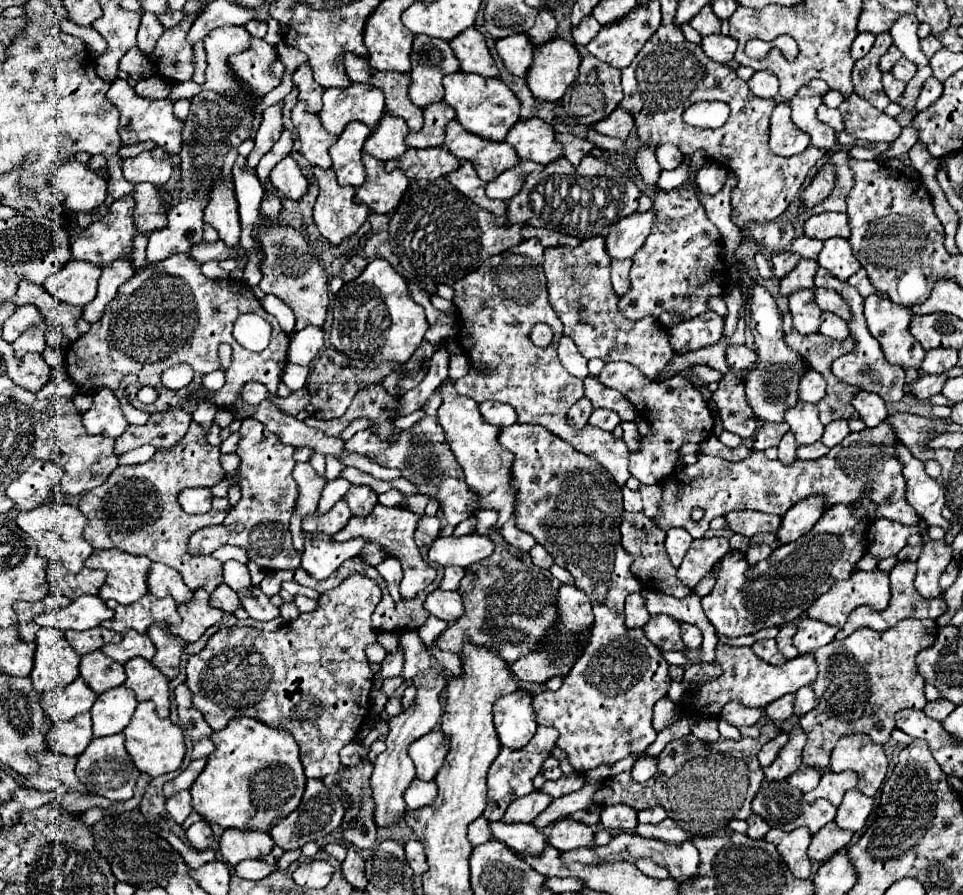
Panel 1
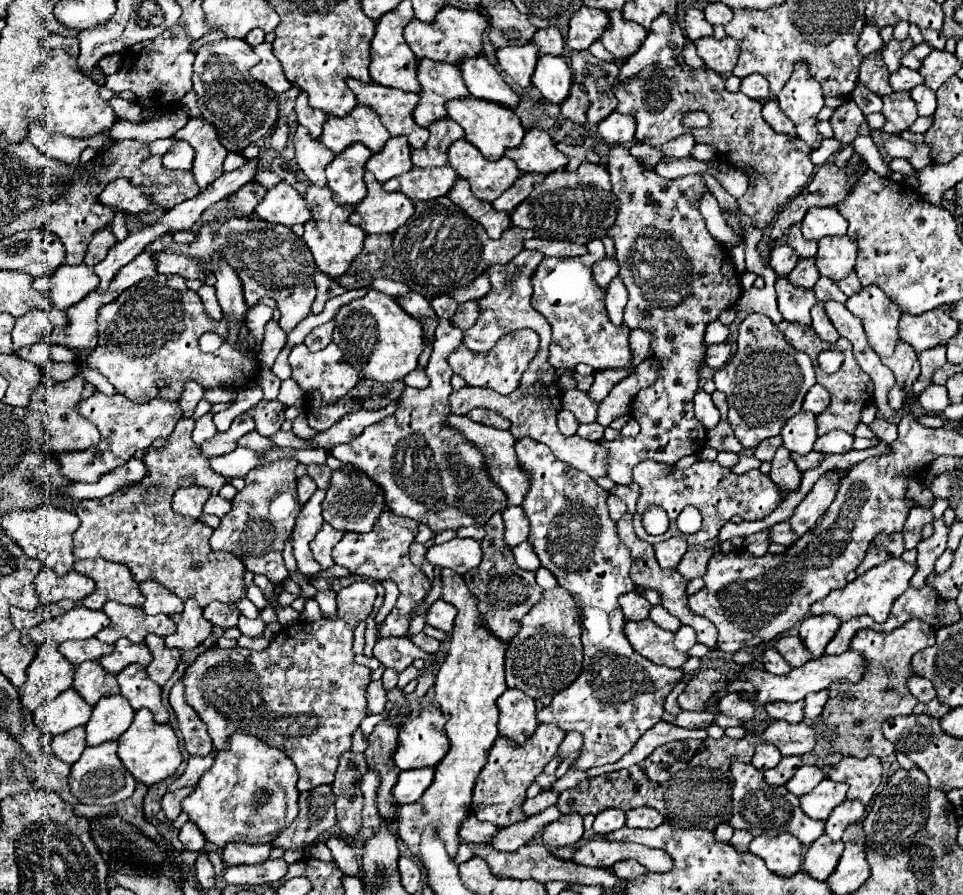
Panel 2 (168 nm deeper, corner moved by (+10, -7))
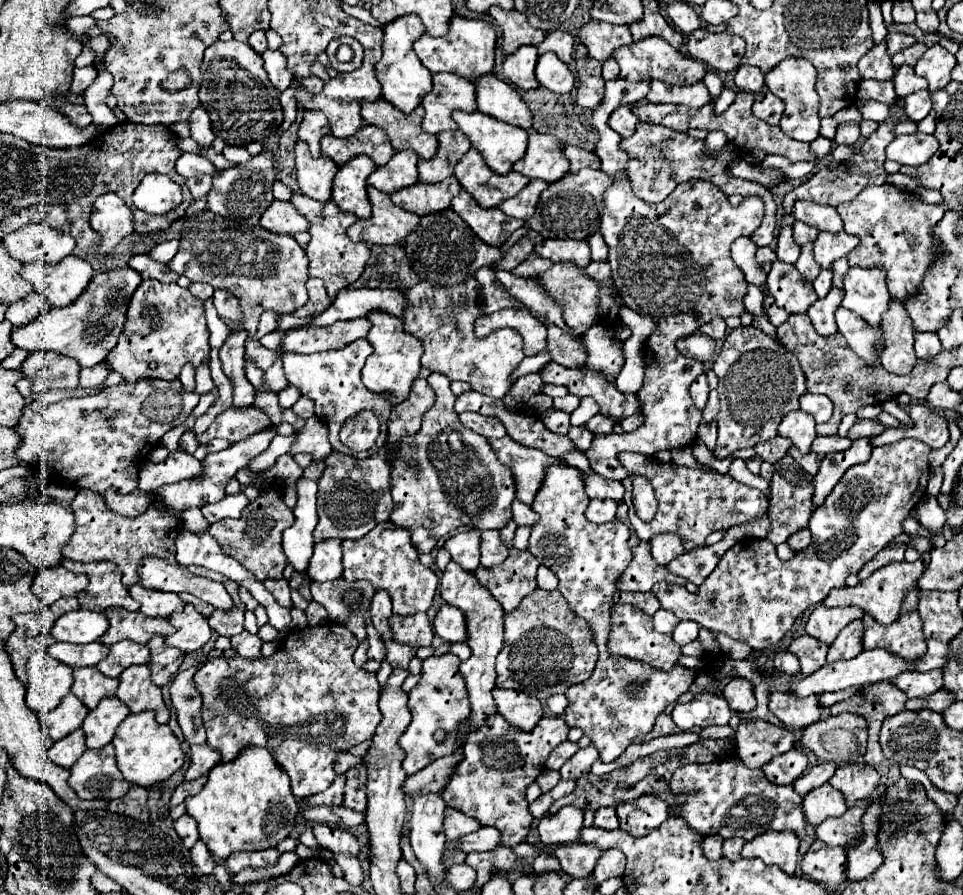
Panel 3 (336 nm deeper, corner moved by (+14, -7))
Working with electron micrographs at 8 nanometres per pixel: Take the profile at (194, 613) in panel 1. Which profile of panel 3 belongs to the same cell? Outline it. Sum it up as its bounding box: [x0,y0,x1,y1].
[166,603,210,653]

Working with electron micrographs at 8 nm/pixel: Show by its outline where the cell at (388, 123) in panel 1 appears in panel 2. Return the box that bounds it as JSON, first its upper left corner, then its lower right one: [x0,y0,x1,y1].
[366,137,412,183]

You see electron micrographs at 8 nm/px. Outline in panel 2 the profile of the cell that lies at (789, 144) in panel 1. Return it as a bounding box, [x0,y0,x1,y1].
[762,99,796,137]

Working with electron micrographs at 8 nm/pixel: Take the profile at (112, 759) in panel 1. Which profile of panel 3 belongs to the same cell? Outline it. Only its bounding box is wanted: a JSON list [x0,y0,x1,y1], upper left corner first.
[68,745,130,799]

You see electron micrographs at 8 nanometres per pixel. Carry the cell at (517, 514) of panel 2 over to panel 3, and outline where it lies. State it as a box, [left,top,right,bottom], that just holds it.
[512,501,538,527]

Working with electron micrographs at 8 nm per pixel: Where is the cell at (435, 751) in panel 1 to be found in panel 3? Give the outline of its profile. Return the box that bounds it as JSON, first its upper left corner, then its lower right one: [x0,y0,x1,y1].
[398,653,470,775]

